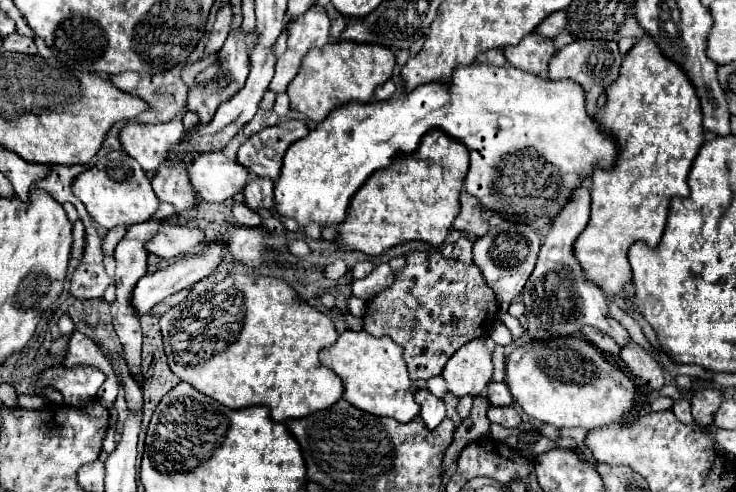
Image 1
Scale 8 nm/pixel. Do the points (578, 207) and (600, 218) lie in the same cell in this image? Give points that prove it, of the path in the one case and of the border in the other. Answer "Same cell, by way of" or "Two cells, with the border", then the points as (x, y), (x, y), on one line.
Two cells, with the border (591, 183), (590, 196), (592, 201), (590, 204), (589, 224), (585, 227), (583, 234), (579, 235), (575, 243), (575, 250)

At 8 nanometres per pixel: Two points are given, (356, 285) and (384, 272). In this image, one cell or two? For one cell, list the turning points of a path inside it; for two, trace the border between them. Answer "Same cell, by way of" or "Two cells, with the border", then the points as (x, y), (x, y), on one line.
Same cell, by way of (358, 285)

